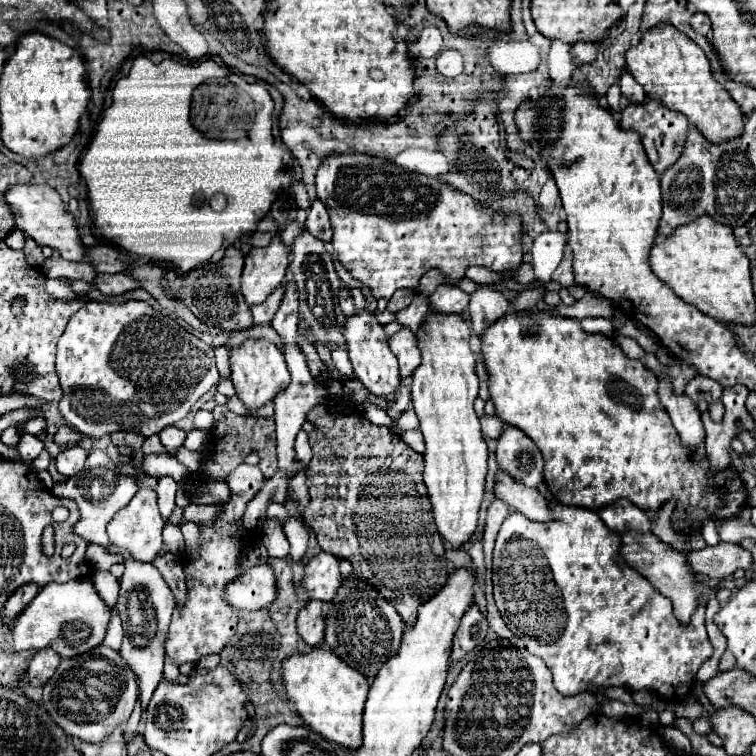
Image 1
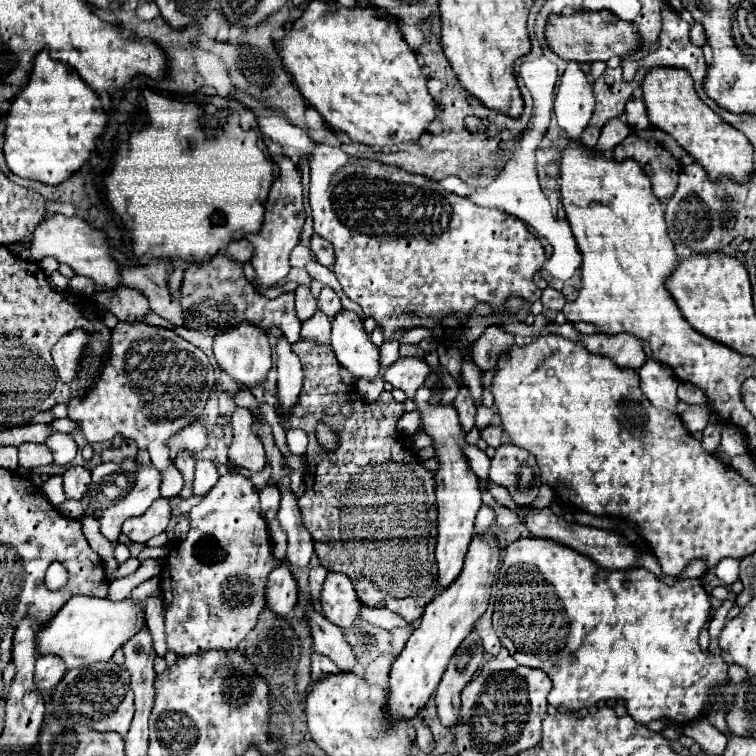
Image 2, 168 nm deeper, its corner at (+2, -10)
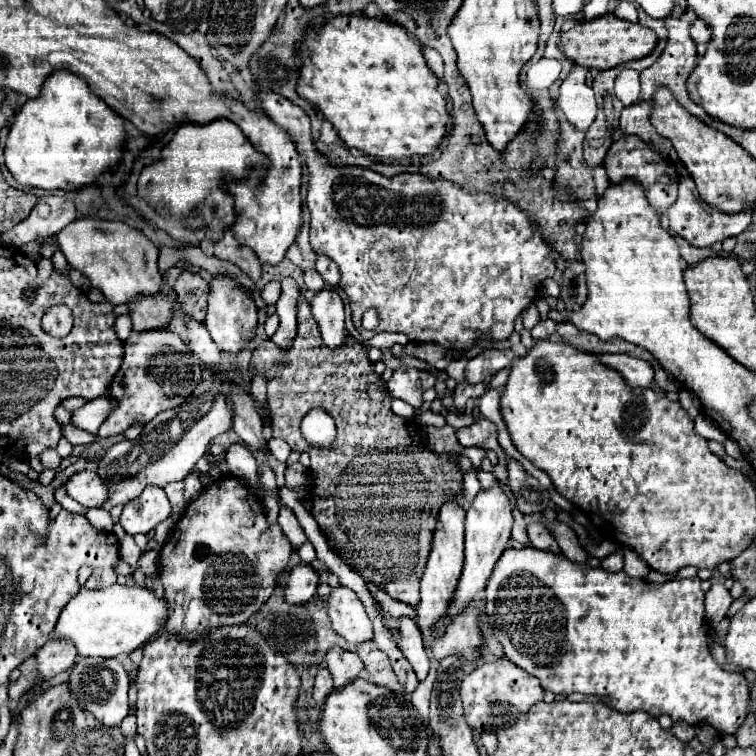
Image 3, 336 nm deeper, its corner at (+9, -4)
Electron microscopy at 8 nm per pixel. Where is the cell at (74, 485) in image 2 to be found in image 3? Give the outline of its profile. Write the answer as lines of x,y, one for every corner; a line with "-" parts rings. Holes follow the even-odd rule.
84,470
66,480
68,496
80,502
84,508
102,508
108,502
108,488
100,482
96,470

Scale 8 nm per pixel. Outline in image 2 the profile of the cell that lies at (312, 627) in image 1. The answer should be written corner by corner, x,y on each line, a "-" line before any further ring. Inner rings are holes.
313,652
311,654
311,676
313,680
319,680
331,672
339,672
339,668
335,668
333,660
327,660
327,656

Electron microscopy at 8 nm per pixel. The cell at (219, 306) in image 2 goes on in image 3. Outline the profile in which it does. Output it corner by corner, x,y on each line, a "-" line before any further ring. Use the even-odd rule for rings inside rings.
182,272
176,280
174,292
184,312
188,312
194,320
202,322
206,316
206,300
208,300
208,282
204,282
198,274

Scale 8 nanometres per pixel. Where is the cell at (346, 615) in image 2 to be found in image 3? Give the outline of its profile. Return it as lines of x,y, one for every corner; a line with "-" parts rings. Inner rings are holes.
346,586
332,588
328,598
328,614
334,630
350,644
372,640
372,620
368,618
360,598

